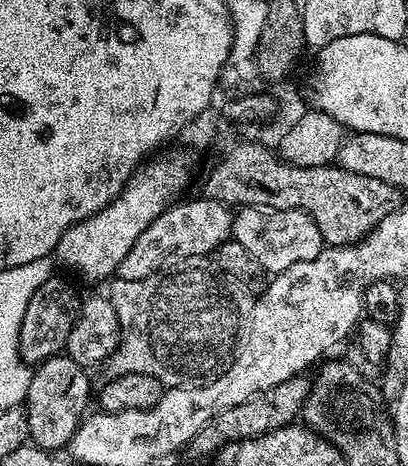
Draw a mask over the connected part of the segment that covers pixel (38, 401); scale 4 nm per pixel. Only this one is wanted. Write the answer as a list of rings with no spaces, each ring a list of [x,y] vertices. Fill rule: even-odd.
[[[58,354],[36,365],[32,369],[32,374],[33,377],[23,401],[27,426],[29,427],[29,440],[34,445],[46,450],[64,449],[68,445],[69,439],[75,434],[75,430],[81,425],[83,413],[86,411],[86,409],[84,410],[85,403],[91,400],[91,392],[89,396],[90,373],[83,366],[79,366],[79,362],[75,362],[70,356]]]

